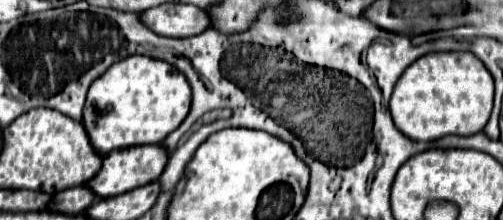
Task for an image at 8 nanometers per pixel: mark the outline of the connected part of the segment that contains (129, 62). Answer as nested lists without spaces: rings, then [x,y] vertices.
[[[132,55],[114,63],[90,85],[82,123],[100,155],[120,147],[158,145],[184,121],[190,111],[190,99],[190,85],[180,71],[174,71],[166,61]]]

